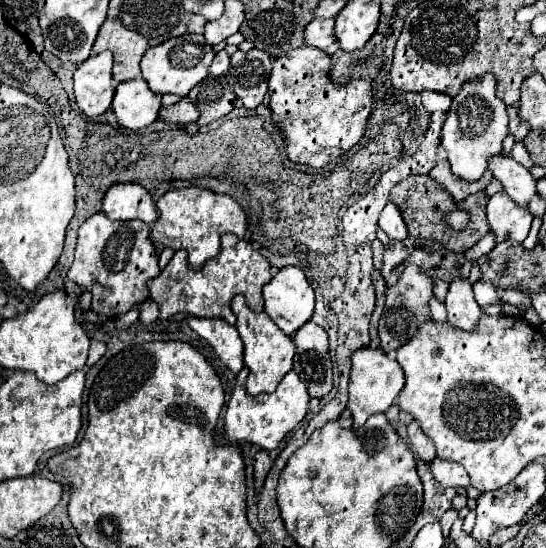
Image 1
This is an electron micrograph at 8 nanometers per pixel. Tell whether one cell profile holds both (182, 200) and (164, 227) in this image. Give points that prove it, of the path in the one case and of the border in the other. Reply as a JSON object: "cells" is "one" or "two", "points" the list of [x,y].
{"cells":"one","points":[[165,222]]}

